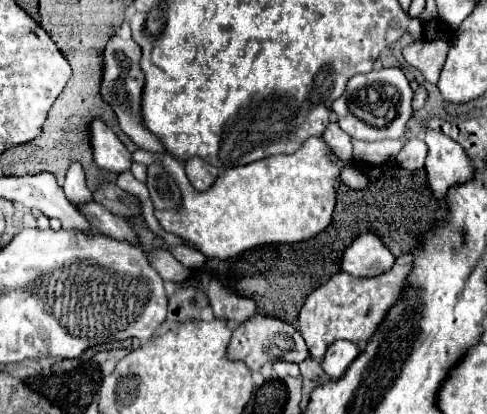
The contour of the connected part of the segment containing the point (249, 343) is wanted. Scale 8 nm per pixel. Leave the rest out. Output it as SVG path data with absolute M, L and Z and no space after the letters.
M255 313L251 319L247 319L243 325L239 325L233 331L231 343L227 347L229 359L239 359L249 365L251 371L259 371L263 363L275 363L275 361L289 361L289 363L301 363L309 357L307 345L299 333L299 329L291 323L285 323L277 317L265 317Z

